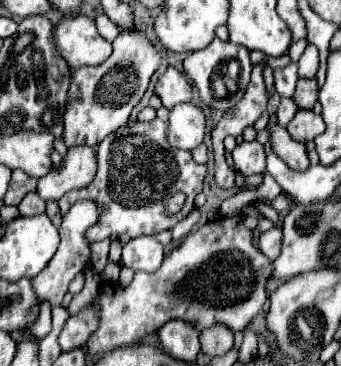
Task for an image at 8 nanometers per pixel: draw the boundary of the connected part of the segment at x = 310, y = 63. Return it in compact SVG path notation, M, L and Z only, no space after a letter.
M308 44L298 62L298 76L300 78L314 78L318 70L318 48Z

